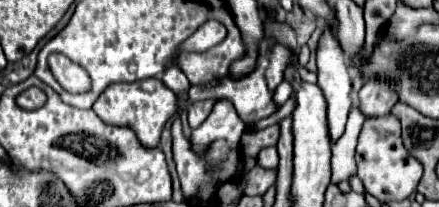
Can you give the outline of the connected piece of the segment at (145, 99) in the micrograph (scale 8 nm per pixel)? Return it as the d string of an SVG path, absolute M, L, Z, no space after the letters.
M144 79L144 83L112 83L92 105L94 113L110 125L126 125L134 129L140 143L146 147L156 147L164 123L178 111L176 93L170 91L160 79Z

